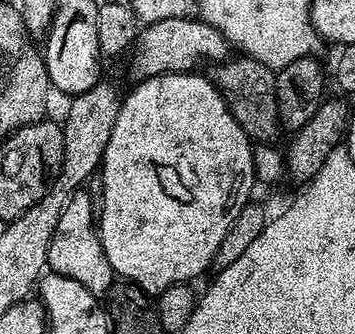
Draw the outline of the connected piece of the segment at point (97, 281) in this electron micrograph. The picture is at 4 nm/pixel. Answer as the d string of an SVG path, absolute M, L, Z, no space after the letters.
M85 191L71 194L68 198L66 211L62 211L62 219L58 219L58 227L50 239L47 268L58 275L66 275L66 279L74 279L74 283L82 283L86 291L97 295L107 294L114 284L110 259L106 259L98 221L90 209L90 198Z

